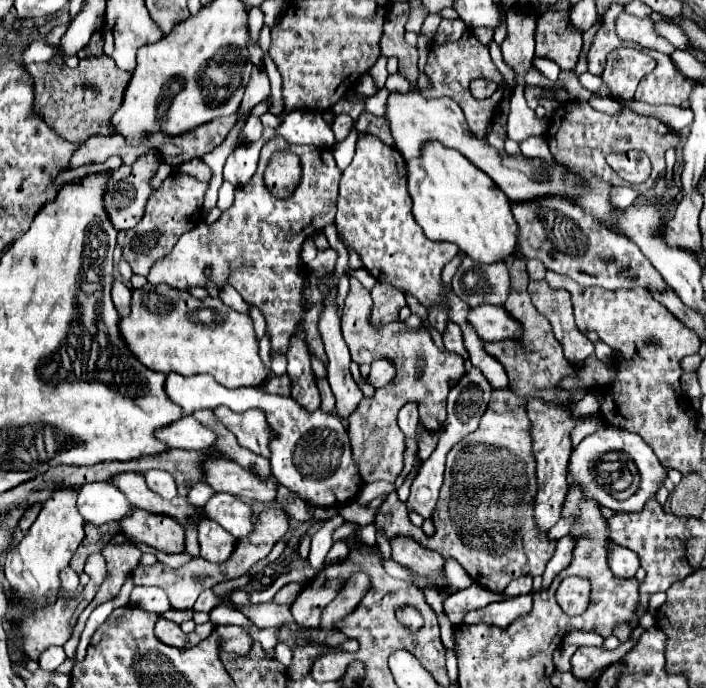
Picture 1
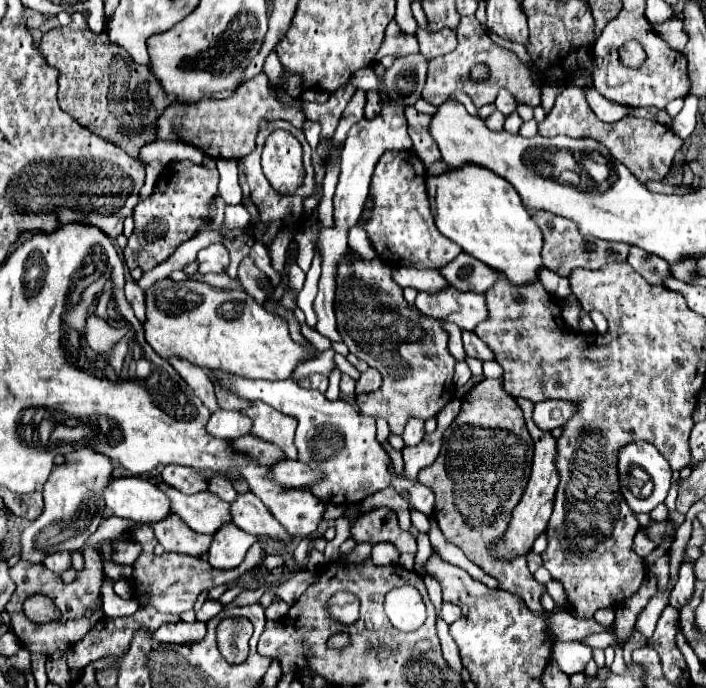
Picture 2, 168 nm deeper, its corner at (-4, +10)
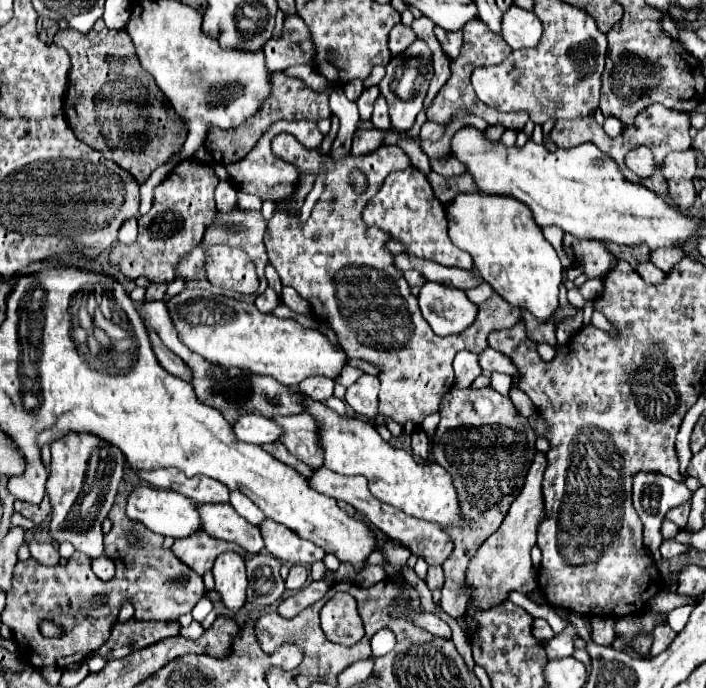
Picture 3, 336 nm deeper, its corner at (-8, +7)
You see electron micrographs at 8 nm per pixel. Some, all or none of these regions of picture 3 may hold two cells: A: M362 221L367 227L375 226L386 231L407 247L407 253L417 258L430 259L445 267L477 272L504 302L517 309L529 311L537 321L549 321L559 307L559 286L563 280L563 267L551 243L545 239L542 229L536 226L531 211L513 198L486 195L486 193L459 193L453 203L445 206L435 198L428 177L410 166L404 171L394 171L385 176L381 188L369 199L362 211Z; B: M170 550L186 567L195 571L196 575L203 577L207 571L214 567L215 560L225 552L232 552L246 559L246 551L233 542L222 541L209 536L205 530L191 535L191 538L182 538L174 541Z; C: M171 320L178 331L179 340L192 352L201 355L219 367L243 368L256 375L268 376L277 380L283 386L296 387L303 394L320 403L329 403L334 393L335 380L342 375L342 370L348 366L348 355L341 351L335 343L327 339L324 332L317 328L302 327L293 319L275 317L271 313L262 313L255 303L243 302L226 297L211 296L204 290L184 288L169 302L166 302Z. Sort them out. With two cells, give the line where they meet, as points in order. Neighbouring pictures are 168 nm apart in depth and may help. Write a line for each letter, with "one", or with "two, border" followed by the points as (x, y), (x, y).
A: two, border (446, 206), (445, 215), (448, 236), (452, 242), (470, 256), (475, 270)
B: one
C: two, border (334, 381), (328, 377), (314, 375), (305, 378), (298, 387)

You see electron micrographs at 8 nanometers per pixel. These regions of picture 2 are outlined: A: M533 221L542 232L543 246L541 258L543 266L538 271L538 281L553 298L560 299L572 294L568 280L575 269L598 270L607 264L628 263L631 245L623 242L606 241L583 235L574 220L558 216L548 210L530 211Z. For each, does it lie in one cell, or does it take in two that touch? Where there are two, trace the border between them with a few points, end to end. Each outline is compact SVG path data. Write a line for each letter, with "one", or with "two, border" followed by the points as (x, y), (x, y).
A: two, border (544, 265), (561, 276), (567, 277)

